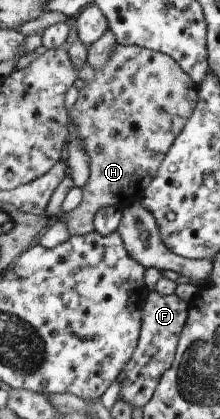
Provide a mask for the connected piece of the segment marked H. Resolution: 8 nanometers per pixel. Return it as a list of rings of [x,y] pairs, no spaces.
[[[118,43],[110,62],[104,68],[98,70],[87,64],[79,78],[88,82],[88,85],[79,90],[77,100],[69,111],[69,118],[76,124],[78,138],[84,142],[84,150],[90,155],[92,174],[88,184],[83,187],[84,202],[80,208],[64,210],[59,219],[60,222],[66,222],[70,236],[84,236],[94,232],[95,216],[106,206],[125,208],[142,201],[144,192],[159,174],[164,158],[176,138],[183,133],[199,101],[199,87],[175,58],[138,45]]]

